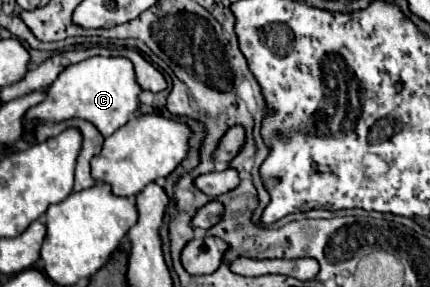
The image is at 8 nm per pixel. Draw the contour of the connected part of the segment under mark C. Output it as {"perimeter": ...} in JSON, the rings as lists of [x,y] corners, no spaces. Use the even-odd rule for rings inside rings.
{"perimeter":[[[90,57],[72,67],[66,67],[56,81],[46,89],[46,99],[28,109],[24,119],[28,121],[66,121],[66,119],[86,119],[104,137],[120,129],[130,115],[138,109],[140,85],[134,79],[134,67],[126,57]]]}

